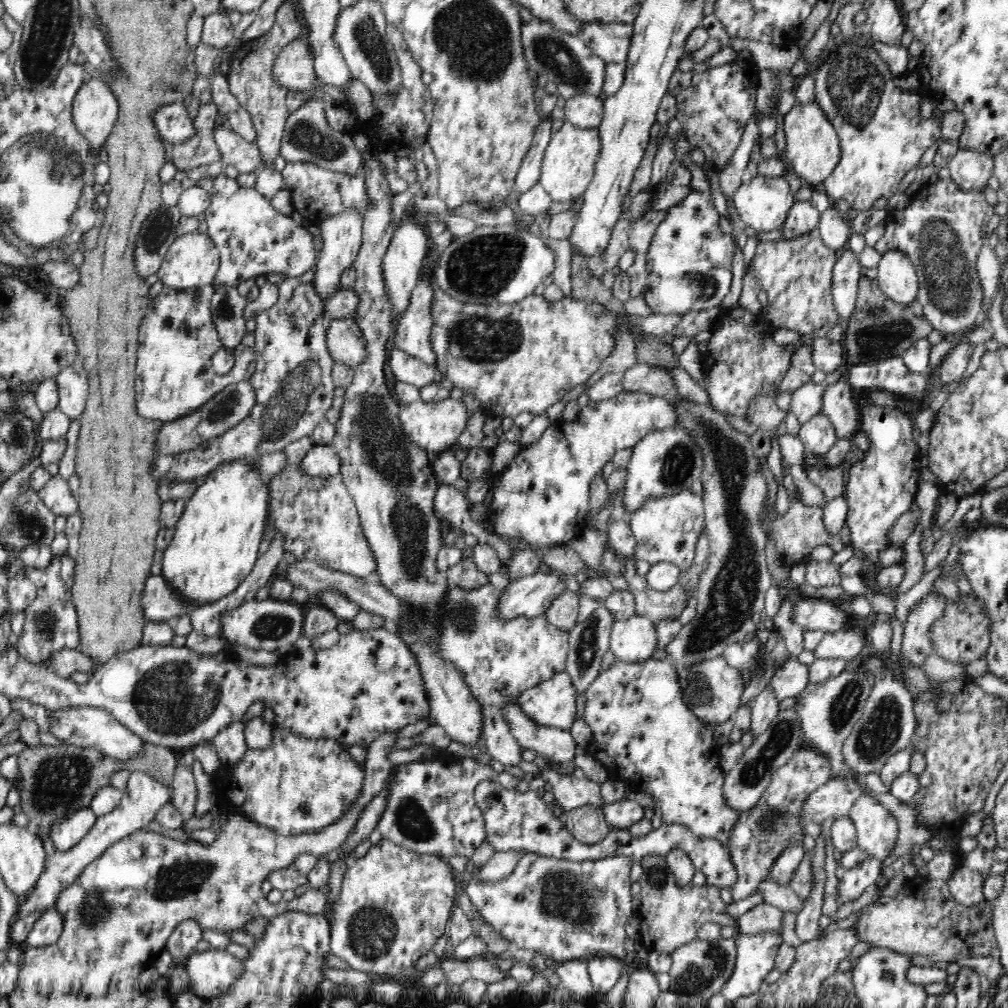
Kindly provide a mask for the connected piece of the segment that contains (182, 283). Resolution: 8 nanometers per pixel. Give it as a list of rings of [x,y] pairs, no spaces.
[[[195,231],[184,236],[177,236],[174,244],[164,256],[164,262],[158,270],[158,278],[163,285],[172,289],[192,289],[213,285],[215,276],[220,268],[220,252],[216,244],[206,234]]]

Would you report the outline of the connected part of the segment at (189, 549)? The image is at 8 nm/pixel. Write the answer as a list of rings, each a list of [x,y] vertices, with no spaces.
[[[239,457],[233,460],[228,460],[222,462],[220,465],[216,466],[214,472],[210,471],[207,474],[207,478],[194,492],[188,500],[184,501],[185,508],[183,510],[180,520],[175,524],[174,529],[175,533],[173,534],[173,539],[171,543],[163,550],[162,558],[162,572],[161,575],[164,577],[164,580],[187,602],[193,602],[195,606],[204,606],[210,605],[220,598],[224,598],[227,594],[234,592],[236,587],[252,572],[252,567],[256,564],[258,560],[258,546],[260,540],[264,536],[264,530],[266,526],[266,520],[270,516],[270,489],[266,488],[264,480],[258,478],[258,474],[254,474],[254,470],[248,466],[246,460],[240,460]]]

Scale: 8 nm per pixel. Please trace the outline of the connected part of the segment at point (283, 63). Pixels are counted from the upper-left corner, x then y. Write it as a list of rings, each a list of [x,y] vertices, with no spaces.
[[[292,42],[284,47],[275,60],[275,80],[293,91],[316,90],[316,82],[320,80],[309,52],[310,45],[307,42]]]

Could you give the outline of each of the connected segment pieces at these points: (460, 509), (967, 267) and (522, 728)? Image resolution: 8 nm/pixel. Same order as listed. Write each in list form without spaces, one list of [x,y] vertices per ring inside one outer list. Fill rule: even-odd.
[[[440,484],[434,496],[434,512],[439,520],[446,520],[463,534],[472,534],[479,544],[487,542],[487,529],[470,516],[471,504],[464,493],[459,492],[454,485]]]
[[[938,179],[935,183],[924,183],[910,198],[910,205],[904,210],[890,210],[885,220],[885,234],[875,245],[875,250],[886,254],[898,250],[906,254],[918,276],[917,299],[922,305],[924,318],[930,321],[932,328],[943,334],[955,334],[960,338],[975,326],[982,312],[982,288],[977,272],[977,258],[986,243],[987,225],[995,214],[994,208],[986,201],[982,192],[960,190],[950,179]]]
[[[516,701],[502,710],[505,722],[522,749],[530,749],[539,758],[559,765],[572,764],[576,758],[576,742],[570,731],[536,724]]]

